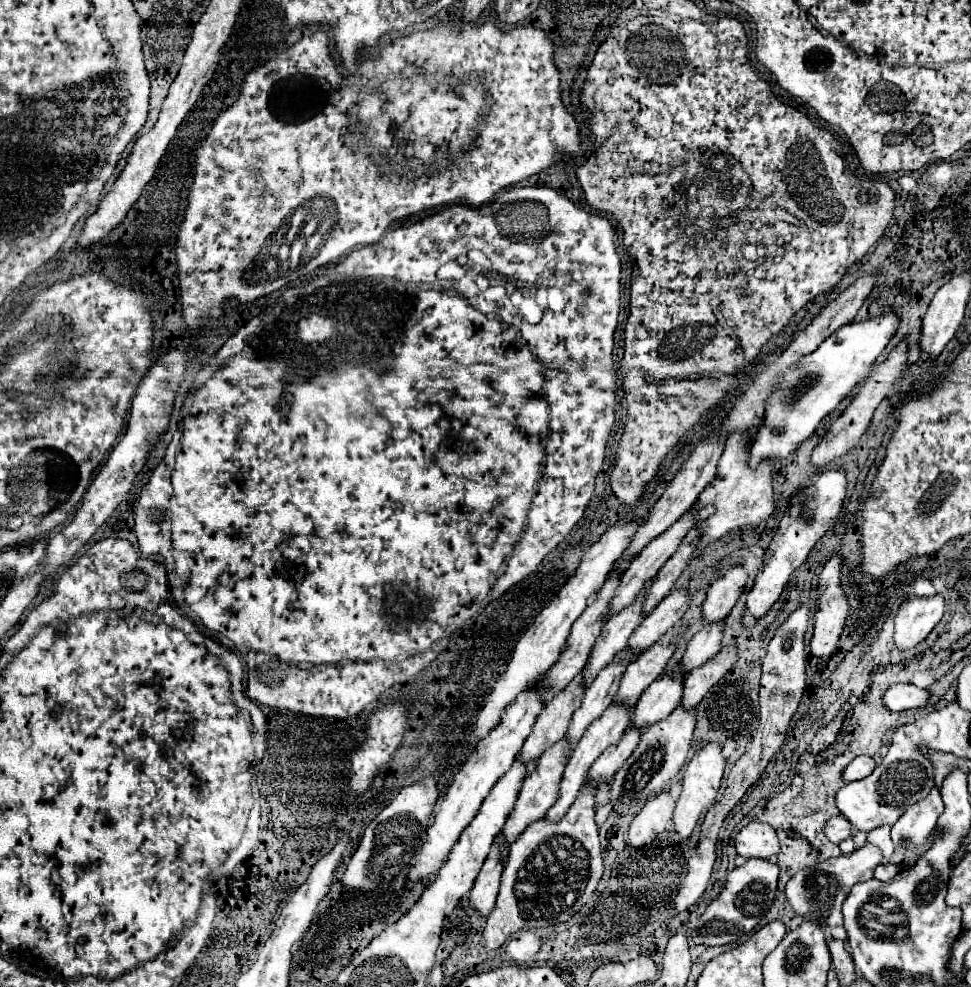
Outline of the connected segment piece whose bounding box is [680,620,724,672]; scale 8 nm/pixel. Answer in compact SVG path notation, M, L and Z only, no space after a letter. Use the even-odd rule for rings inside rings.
M724 620L706 624L686 646L684 658L680 662L684 672L690 672L698 666L702 666L706 660L710 660L714 654L720 652L720 642L722 642L722 632L724 632Z

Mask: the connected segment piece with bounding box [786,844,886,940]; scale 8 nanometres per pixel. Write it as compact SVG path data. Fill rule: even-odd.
M864 844L862 848L854 850L850 856L830 858L826 862L814 864L812 868L804 868L796 872L786 884L786 898L796 914L816 920L822 926L828 926L834 938L846 940L846 930L842 926L842 900L846 898L846 894L856 882L864 882L872 878L874 868L882 862L886 862L886 858L882 856L880 848L874 848L872 844Z

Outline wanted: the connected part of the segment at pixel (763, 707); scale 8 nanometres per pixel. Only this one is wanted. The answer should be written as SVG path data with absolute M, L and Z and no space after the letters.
M806 604L798 606L776 630L768 644L768 652L762 660L762 680L760 680L760 724L742 756L758 756L758 772L764 772L772 754L782 746L786 738L788 724L800 704L802 692L806 688L806 650L804 636L808 630L810 608Z

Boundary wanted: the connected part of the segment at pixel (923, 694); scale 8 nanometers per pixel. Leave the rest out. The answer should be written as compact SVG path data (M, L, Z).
M890 684L882 696L882 704L890 712L900 712L900 710L924 706L928 696L930 696L928 690L916 688L914 684Z

